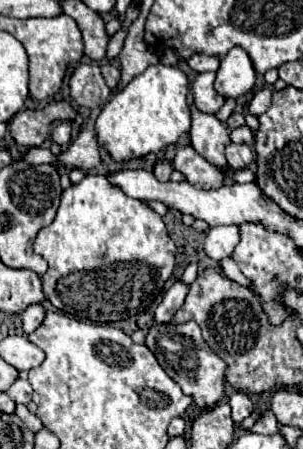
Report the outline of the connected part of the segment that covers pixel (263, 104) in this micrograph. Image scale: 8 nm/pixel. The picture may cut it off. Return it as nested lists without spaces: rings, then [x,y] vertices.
[[[269,88],[259,90],[259,92],[253,96],[251,104],[249,104],[249,112],[251,112],[253,116],[259,116],[259,114],[263,114],[263,112],[269,108],[269,104],[271,104],[271,90],[269,90]]]

